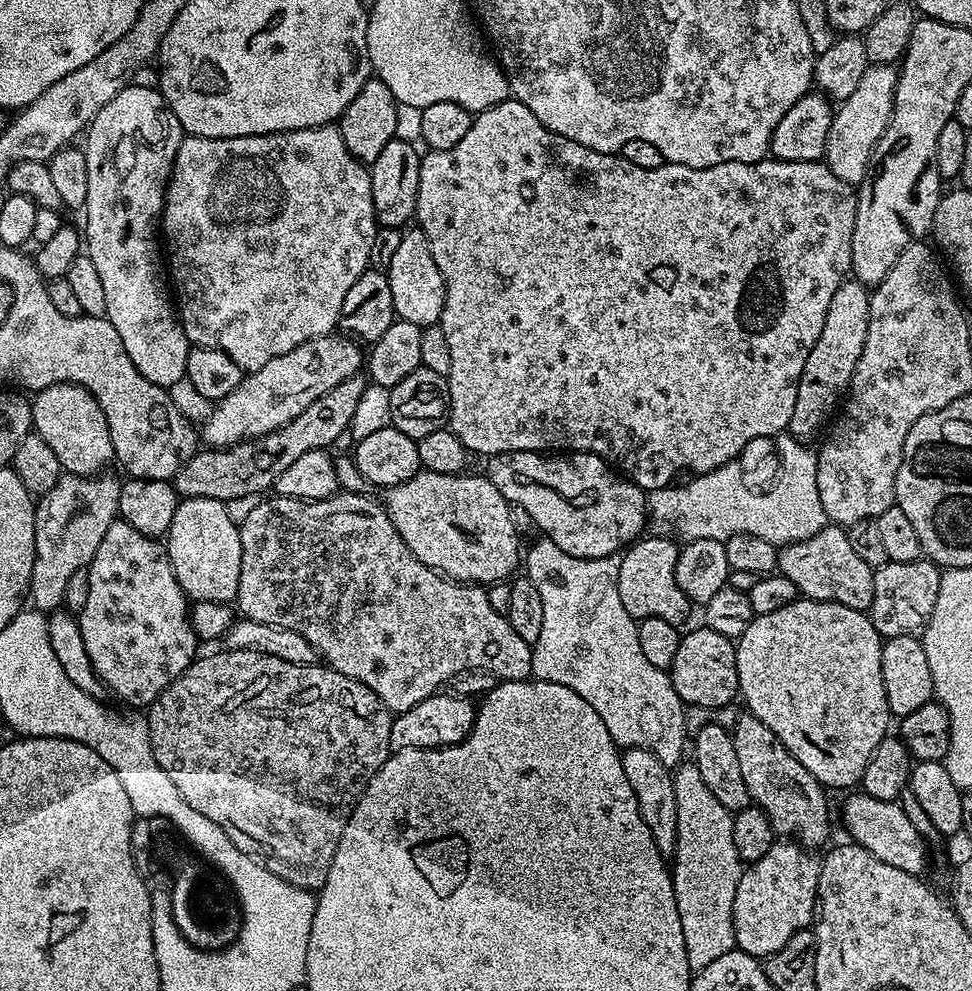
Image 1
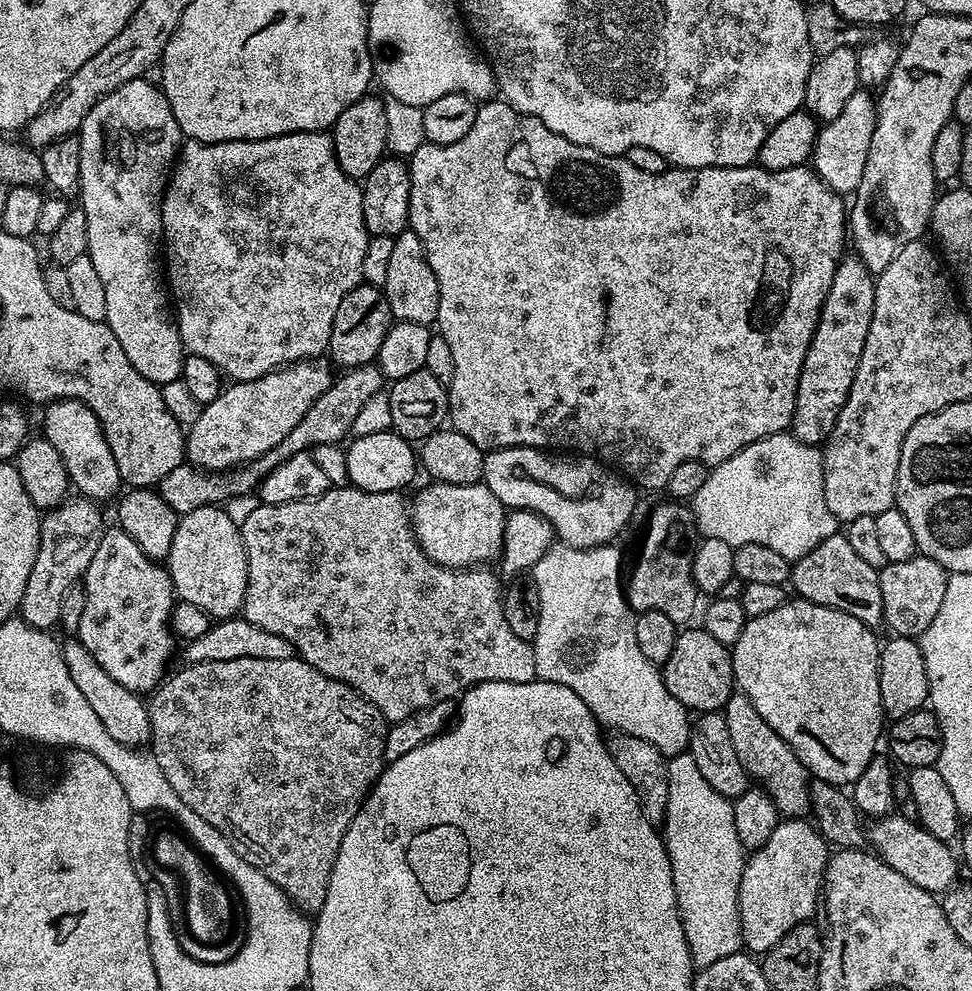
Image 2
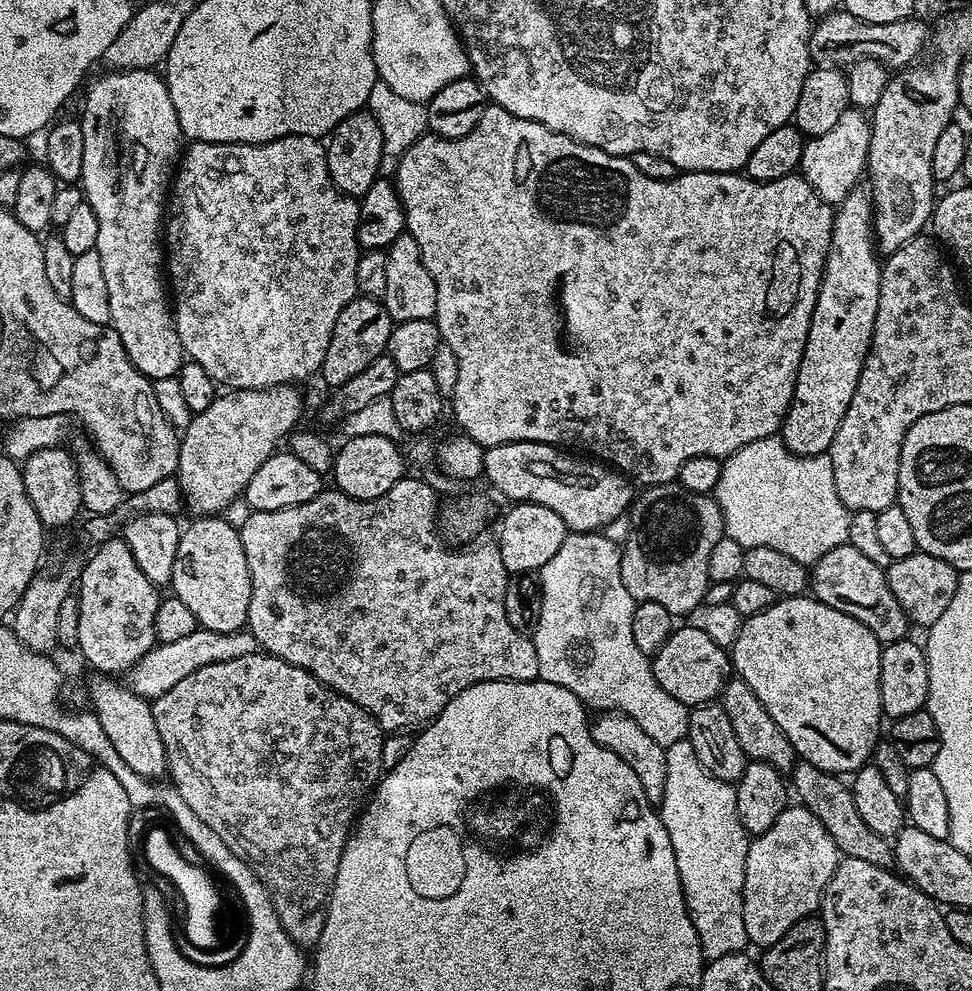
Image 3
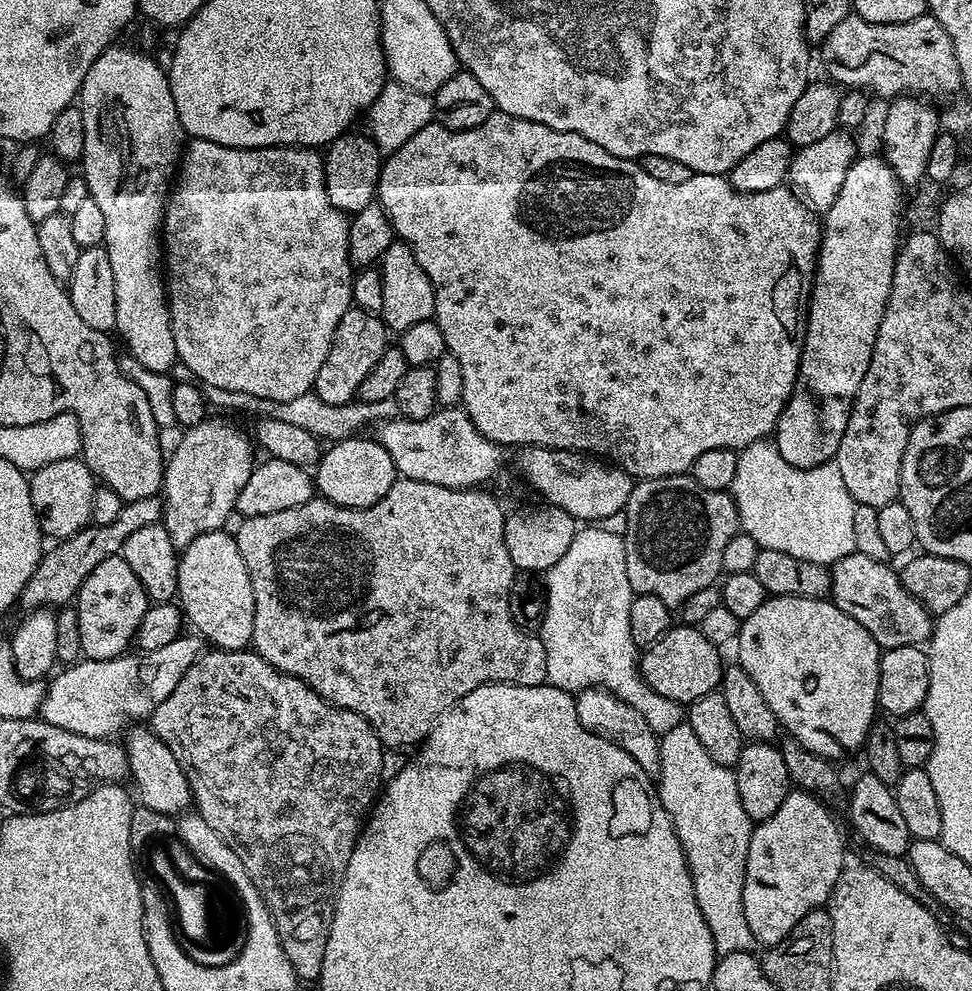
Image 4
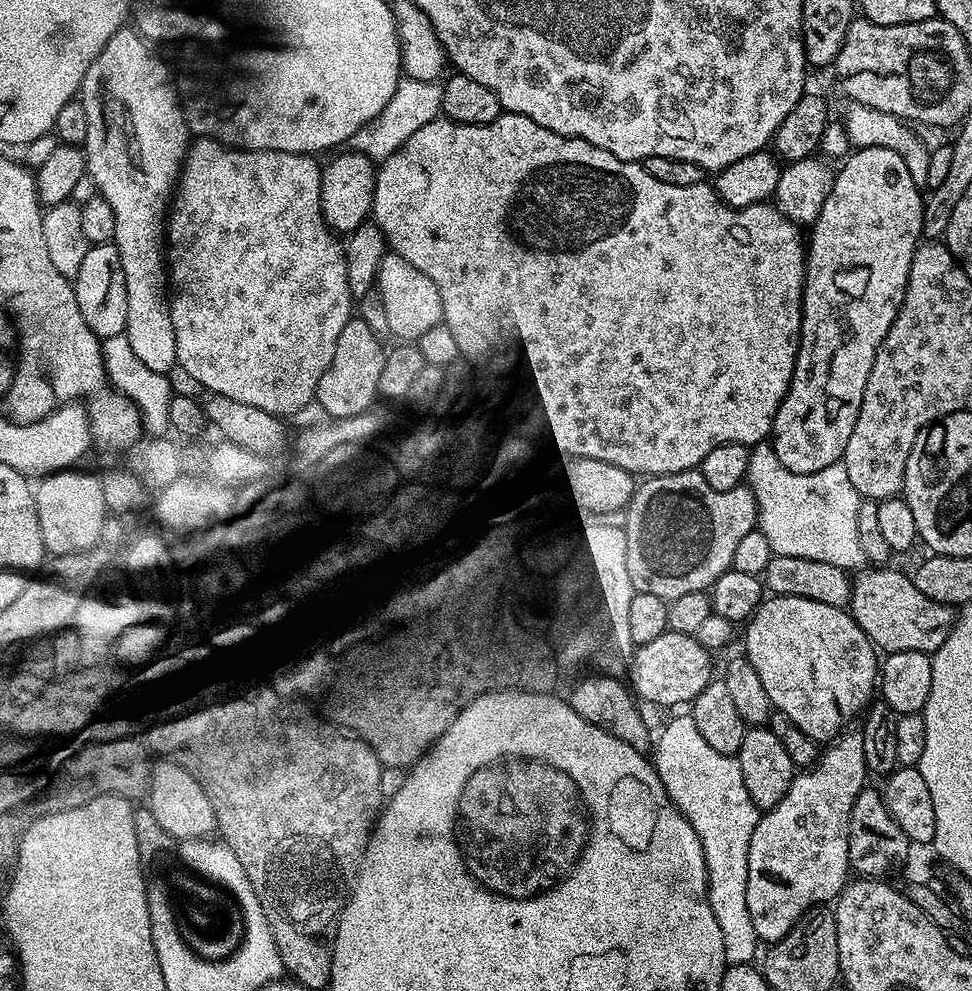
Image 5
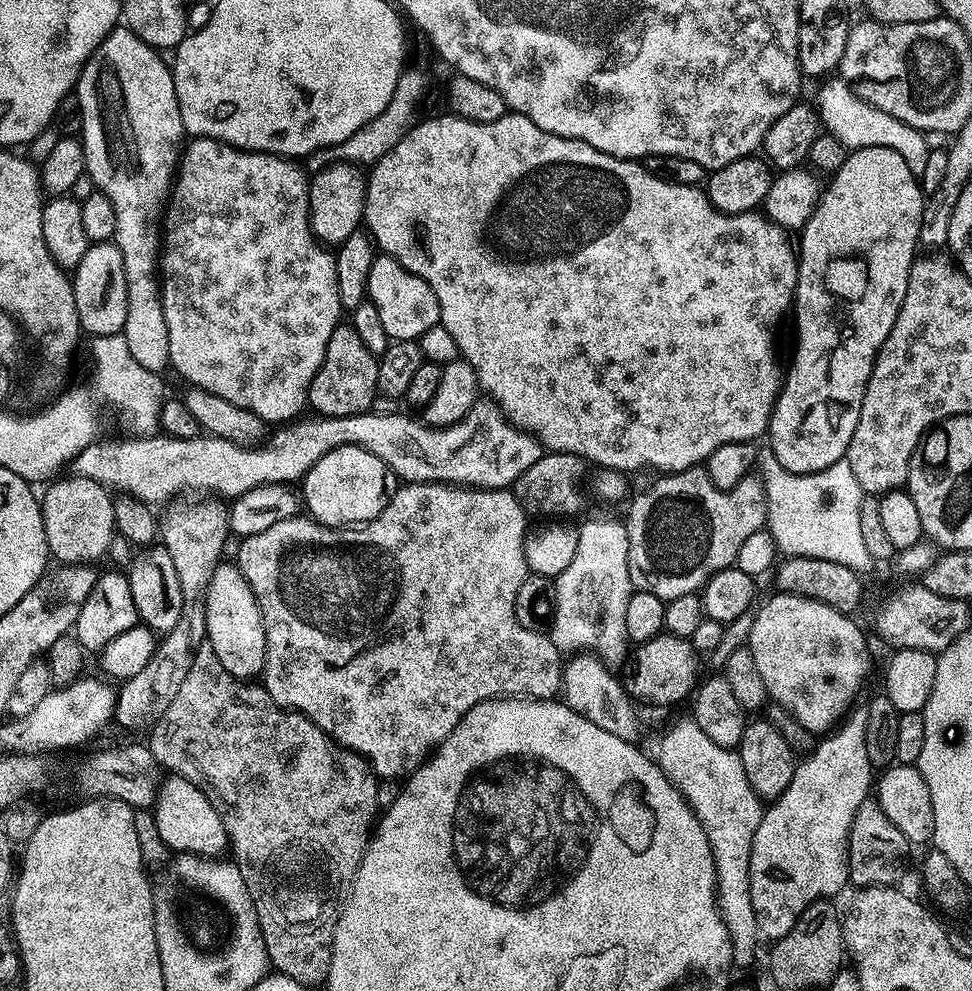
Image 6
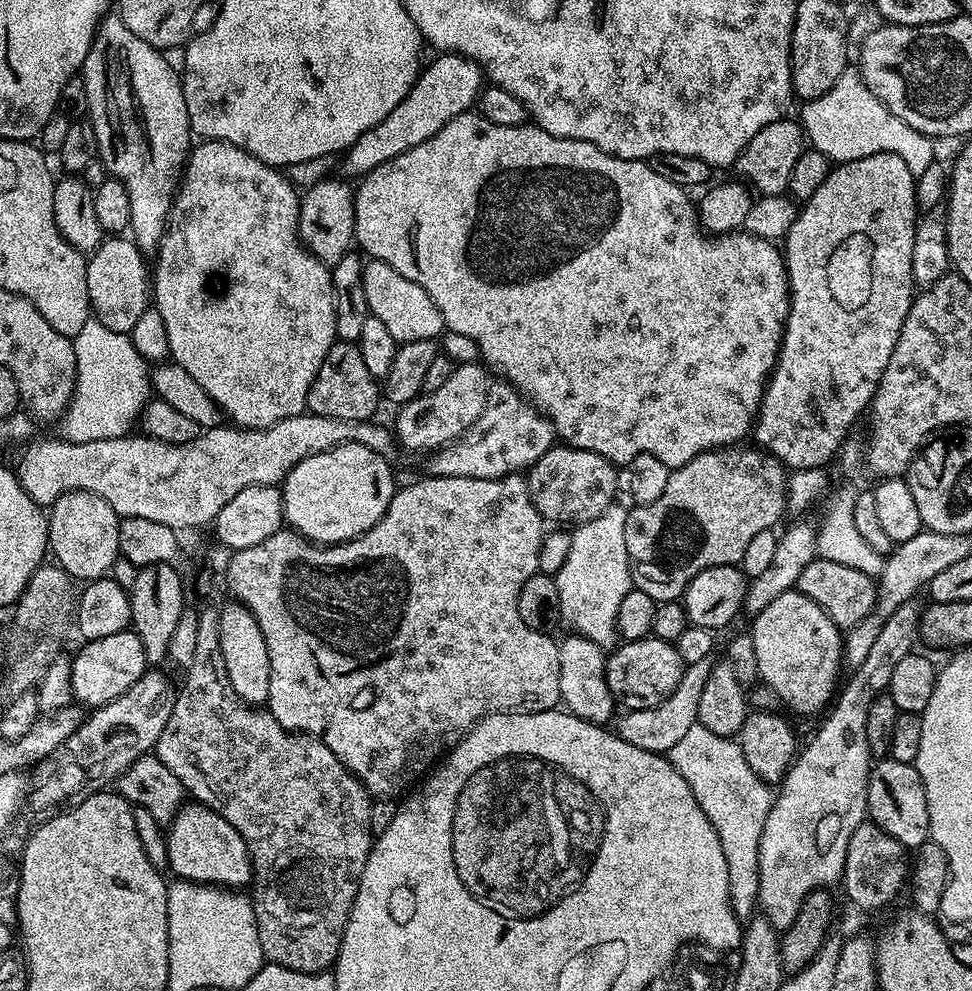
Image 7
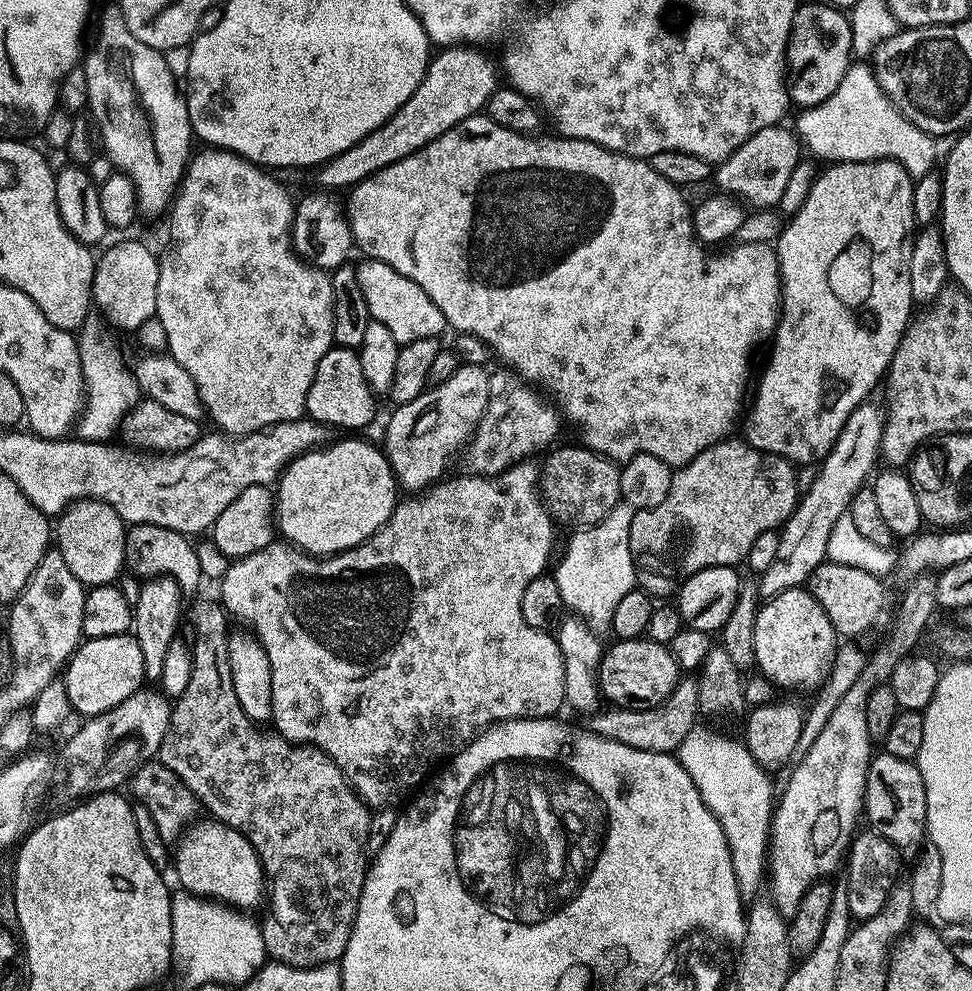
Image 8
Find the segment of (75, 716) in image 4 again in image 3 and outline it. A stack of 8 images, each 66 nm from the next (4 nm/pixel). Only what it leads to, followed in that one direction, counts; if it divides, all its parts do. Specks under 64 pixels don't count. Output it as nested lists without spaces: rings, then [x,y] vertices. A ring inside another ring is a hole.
[[[197,626],[193,632],[186,634],[186,638],[178,638],[178,642],[157,643],[127,673],[126,684],[137,695],[151,702],[166,694],[166,690],[178,686],[178,682],[182,682],[182,678],[189,674],[194,674],[194,670],[202,670],[202,666],[210,666],[214,662],[230,662],[230,658],[242,658],[257,651],[257,648],[256,640],[247,630],[219,632]]]

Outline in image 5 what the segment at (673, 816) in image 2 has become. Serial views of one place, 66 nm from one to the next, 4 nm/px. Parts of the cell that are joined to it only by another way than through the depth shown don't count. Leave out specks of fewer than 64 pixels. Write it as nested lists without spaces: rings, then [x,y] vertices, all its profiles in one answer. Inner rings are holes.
[[[691,715],[676,716],[660,733],[655,733],[654,743],[650,748],[650,759],[656,772],[662,778],[662,786],[676,804],[679,812],[687,818],[690,826],[694,826],[694,834],[702,842],[702,854],[708,867],[708,901],[710,910],[714,910],[714,918],[722,930],[722,942],[726,942],[726,958],[729,965],[752,964],[755,961],[756,931],[750,919],[750,910],[746,906],[746,878],[748,877],[748,855],[750,854],[750,838],[754,834],[754,826],[758,826],[762,815],[761,809],[754,806],[750,793],[746,791],[746,782],[742,782],[742,770],[736,756],[718,754],[706,738],[694,726]]]

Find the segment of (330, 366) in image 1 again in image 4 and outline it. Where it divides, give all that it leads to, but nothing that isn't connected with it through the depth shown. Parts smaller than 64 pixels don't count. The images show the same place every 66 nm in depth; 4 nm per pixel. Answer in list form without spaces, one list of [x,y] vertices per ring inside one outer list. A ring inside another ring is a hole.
[[[205,418],[198,422],[198,426],[183,429],[179,434],[180,441],[176,449],[170,452],[164,466],[164,483],[162,485],[162,499],[164,501],[164,514],[162,523],[175,542],[177,549],[183,550],[206,532],[215,532],[223,529],[224,524],[236,512],[236,499],[242,494],[242,486],[246,486],[246,478],[250,478],[254,467],[252,448],[254,440],[236,424],[228,420],[212,420]]]

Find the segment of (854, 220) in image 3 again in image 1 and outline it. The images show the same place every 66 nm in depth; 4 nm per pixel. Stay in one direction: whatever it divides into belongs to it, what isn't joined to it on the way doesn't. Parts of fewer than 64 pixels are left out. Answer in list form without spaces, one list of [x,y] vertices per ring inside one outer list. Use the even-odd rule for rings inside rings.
[[[854,278],[845,279],[838,290],[834,290],[834,298],[830,298],[830,310],[826,310],[822,334],[818,334],[818,342],[814,342],[814,350],[810,350],[806,366],[802,366],[798,398],[794,398],[794,414],[790,414],[787,426],[787,431],[795,440],[808,442],[811,436],[818,435],[820,427],[833,419],[842,397],[847,393],[858,366],[858,358],[862,358],[862,346],[866,346],[869,295],[869,289]]]

